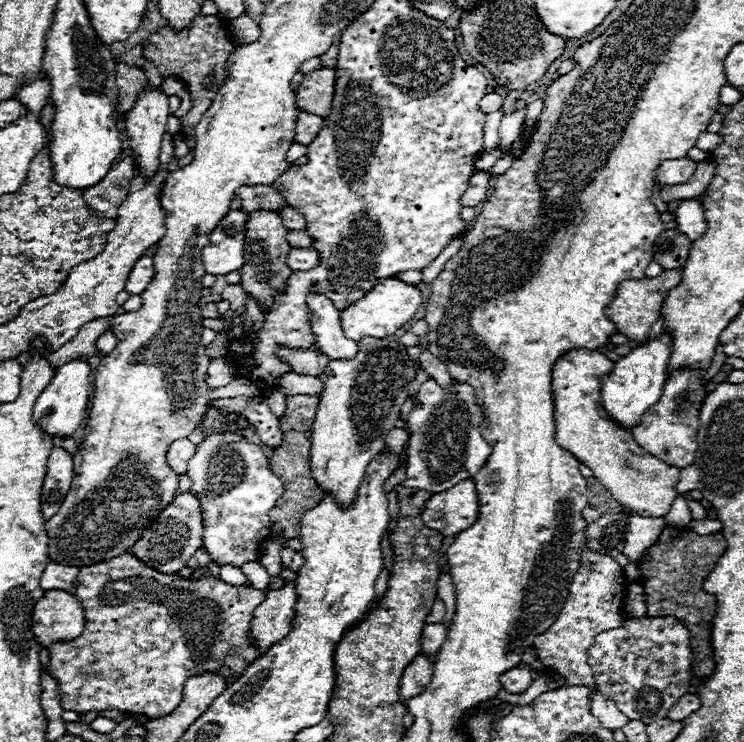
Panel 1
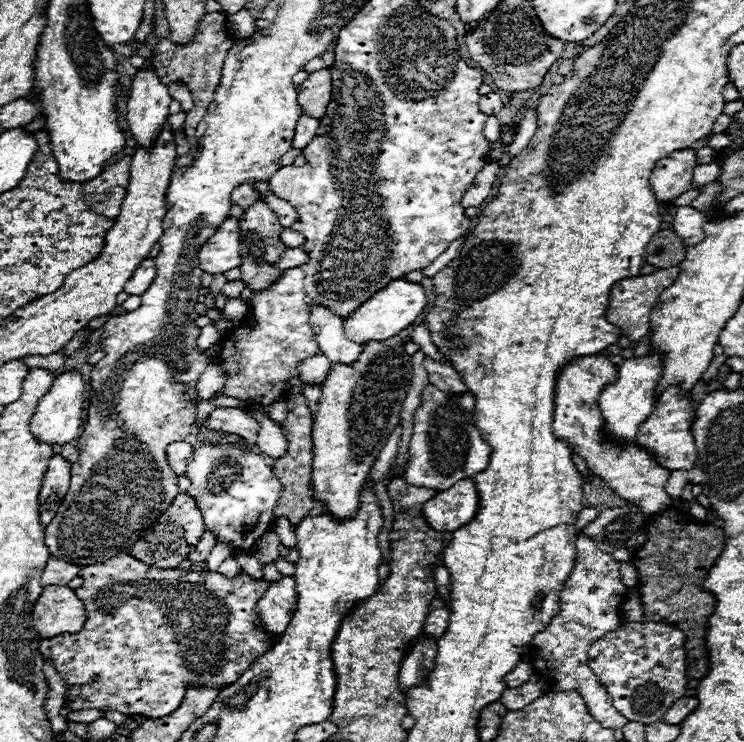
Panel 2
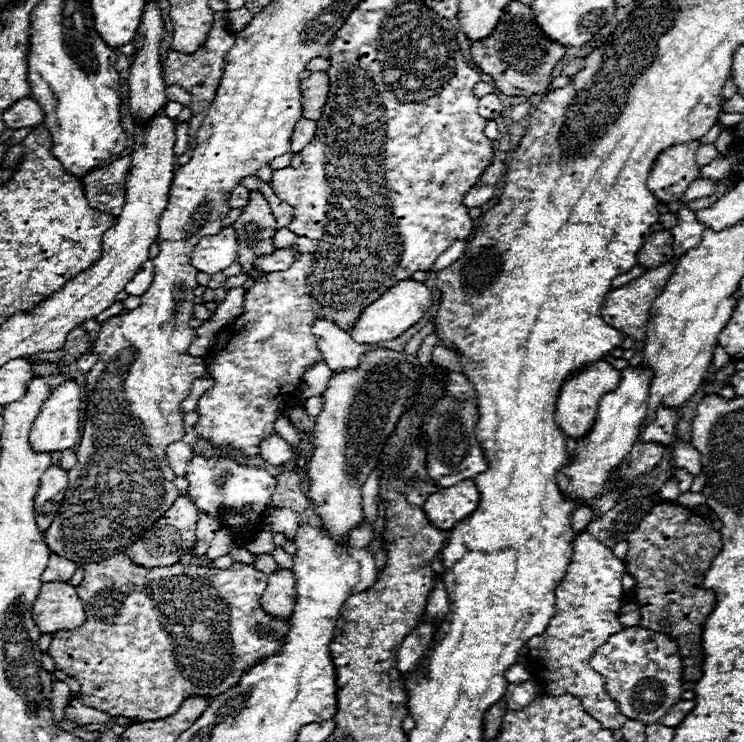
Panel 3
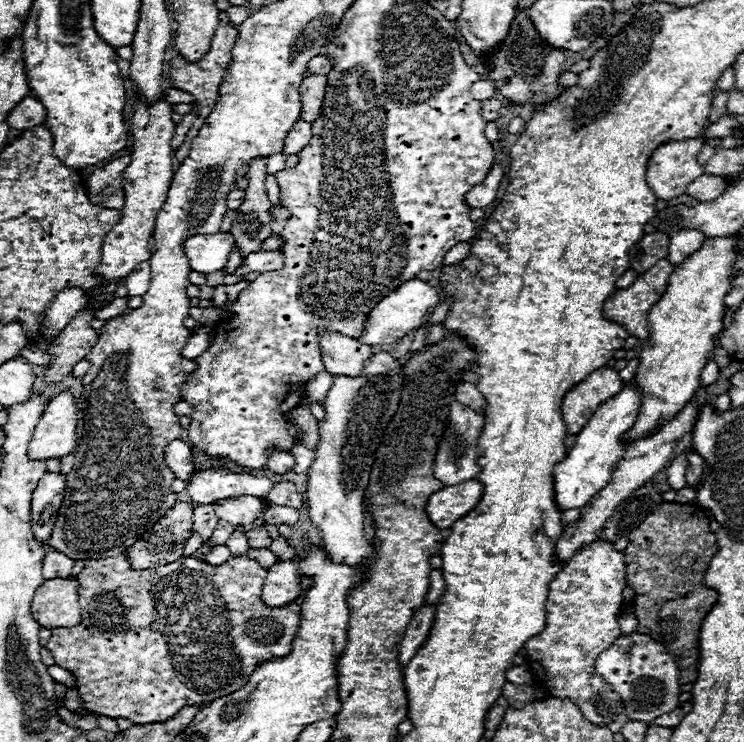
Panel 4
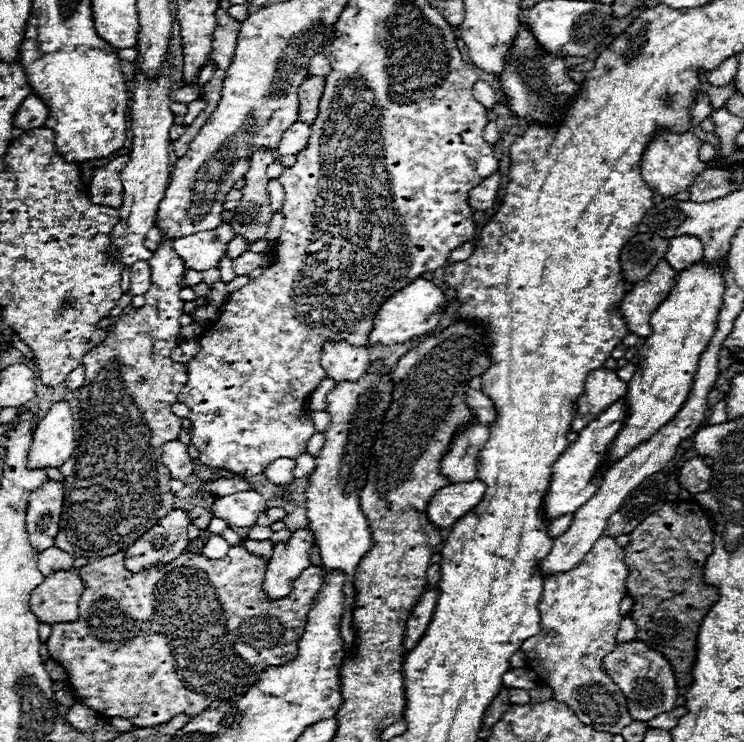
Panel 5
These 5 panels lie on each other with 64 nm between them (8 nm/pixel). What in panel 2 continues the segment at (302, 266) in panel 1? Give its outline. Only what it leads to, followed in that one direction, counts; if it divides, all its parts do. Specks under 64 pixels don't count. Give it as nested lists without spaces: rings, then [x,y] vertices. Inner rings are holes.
[[[288,248],[276,266],[282,270],[288,270],[288,268],[302,266],[306,260],[308,260],[308,252],[304,248]]]

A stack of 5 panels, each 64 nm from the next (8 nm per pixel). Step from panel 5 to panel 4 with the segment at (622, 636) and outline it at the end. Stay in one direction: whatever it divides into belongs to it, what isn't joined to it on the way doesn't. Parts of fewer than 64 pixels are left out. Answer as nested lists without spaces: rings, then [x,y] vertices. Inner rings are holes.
[[[624,606],[624,608],[622,608],[622,614],[620,614],[622,634],[636,632],[636,626],[638,626],[638,618],[636,618],[636,614],[634,614],[634,606]]]

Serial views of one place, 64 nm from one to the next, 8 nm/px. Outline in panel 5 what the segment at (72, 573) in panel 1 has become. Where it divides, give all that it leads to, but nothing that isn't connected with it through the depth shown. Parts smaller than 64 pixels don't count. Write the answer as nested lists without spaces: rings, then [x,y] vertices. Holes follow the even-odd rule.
[[[46,548],[40,552],[38,556],[38,564],[40,564],[40,572],[44,576],[50,576],[58,570],[72,570],[72,556],[68,556],[68,552],[60,550],[60,548]]]

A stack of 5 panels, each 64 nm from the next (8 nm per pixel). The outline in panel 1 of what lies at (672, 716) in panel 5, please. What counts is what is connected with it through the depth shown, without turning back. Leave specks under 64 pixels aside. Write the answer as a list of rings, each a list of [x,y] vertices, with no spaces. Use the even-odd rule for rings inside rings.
[[[686,694],[678,700],[678,704],[668,712],[668,718],[672,720],[684,720],[692,710],[700,708],[700,698],[698,694]]]

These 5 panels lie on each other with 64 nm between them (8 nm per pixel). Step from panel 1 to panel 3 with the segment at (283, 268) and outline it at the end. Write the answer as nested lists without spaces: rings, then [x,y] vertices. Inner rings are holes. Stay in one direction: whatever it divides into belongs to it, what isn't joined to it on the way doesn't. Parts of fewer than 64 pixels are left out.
[[[252,190],[250,202],[242,208],[242,216],[234,222],[234,228],[238,236],[238,262],[242,272],[254,280],[260,280],[264,272],[254,268],[254,260],[276,252],[272,244],[276,234],[276,218],[258,190]]]

